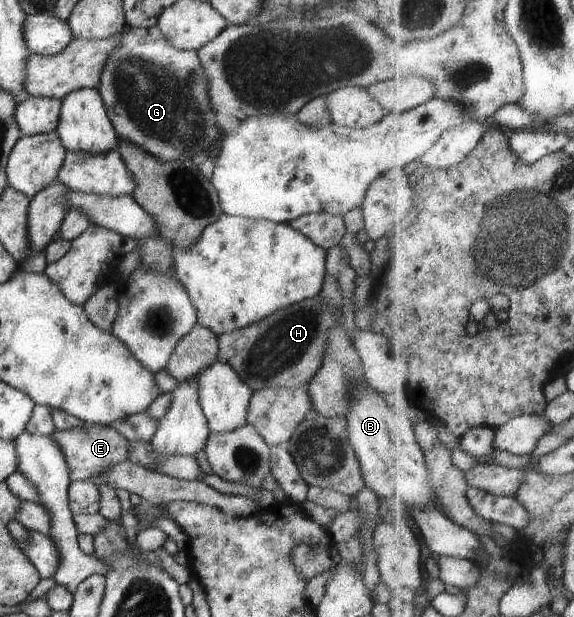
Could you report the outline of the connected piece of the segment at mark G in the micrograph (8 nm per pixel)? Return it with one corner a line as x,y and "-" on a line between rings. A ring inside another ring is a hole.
157,26
152,28
130,28
121,38
121,43
111,52
98,94
101,96
109,121
120,140
138,145
162,162
191,159
197,152
210,152
212,143
219,143
222,129
218,126
216,113
207,95
207,76
202,70
197,51
179,51
170,46

